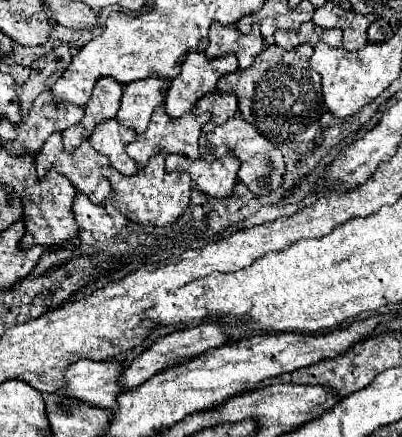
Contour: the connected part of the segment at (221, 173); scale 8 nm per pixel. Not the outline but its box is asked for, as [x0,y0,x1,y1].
[165,156,239,198]

